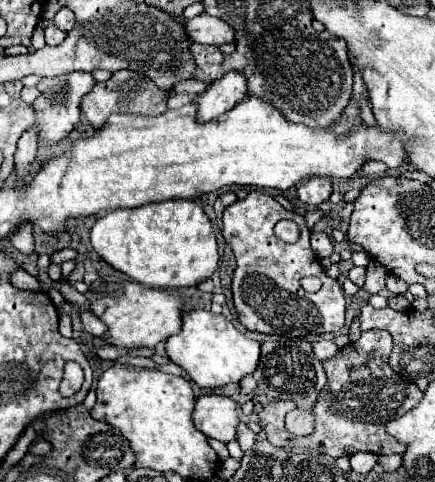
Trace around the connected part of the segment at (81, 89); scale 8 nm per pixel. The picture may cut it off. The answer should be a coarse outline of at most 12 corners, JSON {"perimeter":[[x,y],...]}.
{"perimeter":[[86,71],[42,79],[40,141],[58,143],[80,121],[80,99],[96,85]]}

